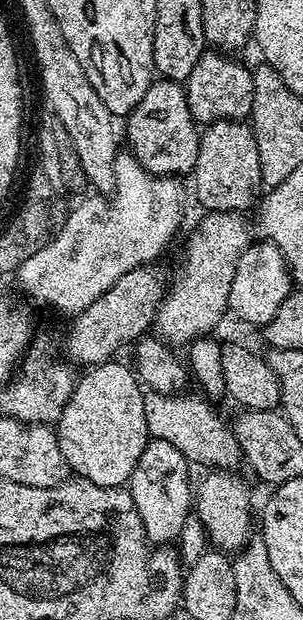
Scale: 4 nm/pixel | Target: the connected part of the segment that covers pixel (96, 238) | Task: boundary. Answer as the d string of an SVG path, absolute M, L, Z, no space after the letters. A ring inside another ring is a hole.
M119 152L114 167L116 184L114 193L109 195L108 200L103 201L101 197L93 196L94 198L84 199L75 210L73 207L58 233L19 266L16 279L27 294L27 299L35 298L67 316L79 314L101 294L108 292L108 288L112 288L112 284L116 284L120 276L132 272L137 266L155 263L158 260L156 258L165 252L166 245L173 240L174 233L182 222L182 209L186 206L186 190L178 183L181 181L174 176L148 172L129 152Z

